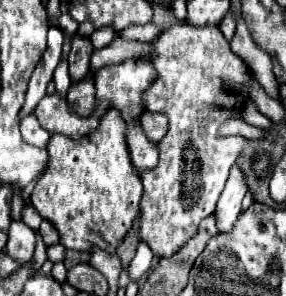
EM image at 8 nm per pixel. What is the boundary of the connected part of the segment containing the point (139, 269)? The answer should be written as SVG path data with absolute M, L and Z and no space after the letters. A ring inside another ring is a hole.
M138 244L138 252L136 252L136 256L134 256L134 260L128 264L128 276L132 278L132 280L140 280L148 270L150 270L150 266L152 266L152 252L150 252L150 248L146 248L146 244Z

